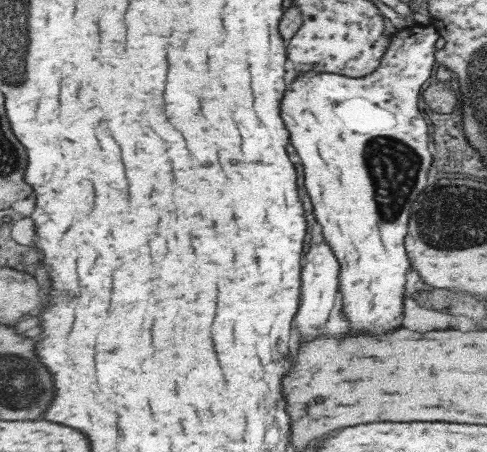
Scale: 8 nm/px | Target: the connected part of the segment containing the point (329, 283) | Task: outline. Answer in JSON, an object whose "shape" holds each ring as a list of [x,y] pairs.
{"shape":[[[325,239],[321,242],[315,242],[310,245],[309,252],[305,255],[305,266],[303,276],[303,289],[301,292],[301,308],[299,308],[299,316],[295,318],[295,322],[299,324],[299,332],[301,332],[301,342],[303,340],[311,340],[315,336],[321,334],[321,330],[317,326],[325,324],[329,318],[329,312],[337,300],[337,290],[339,290],[339,272],[341,272],[341,264],[337,261],[336,253],[333,252],[332,245],[327,243]]]}

